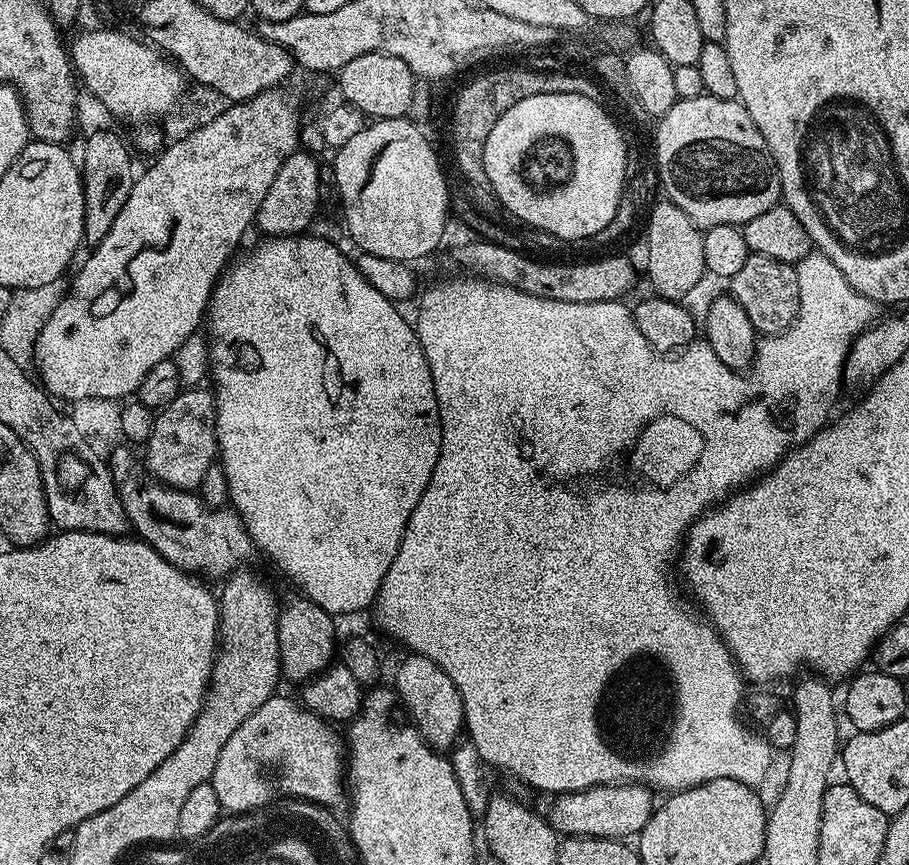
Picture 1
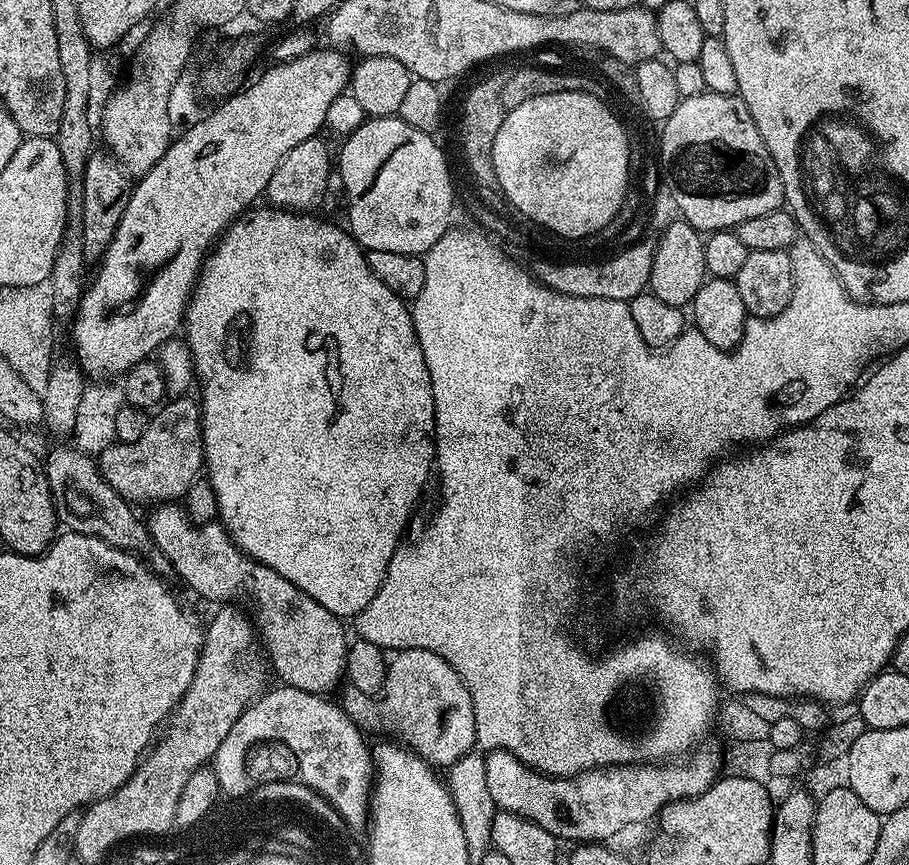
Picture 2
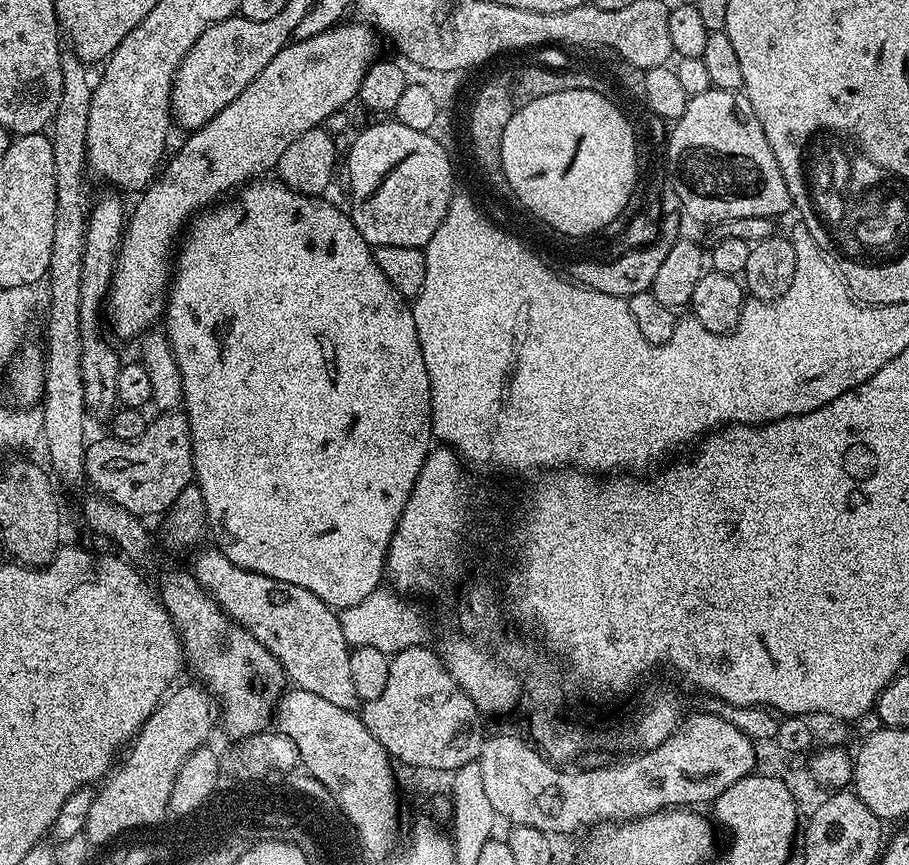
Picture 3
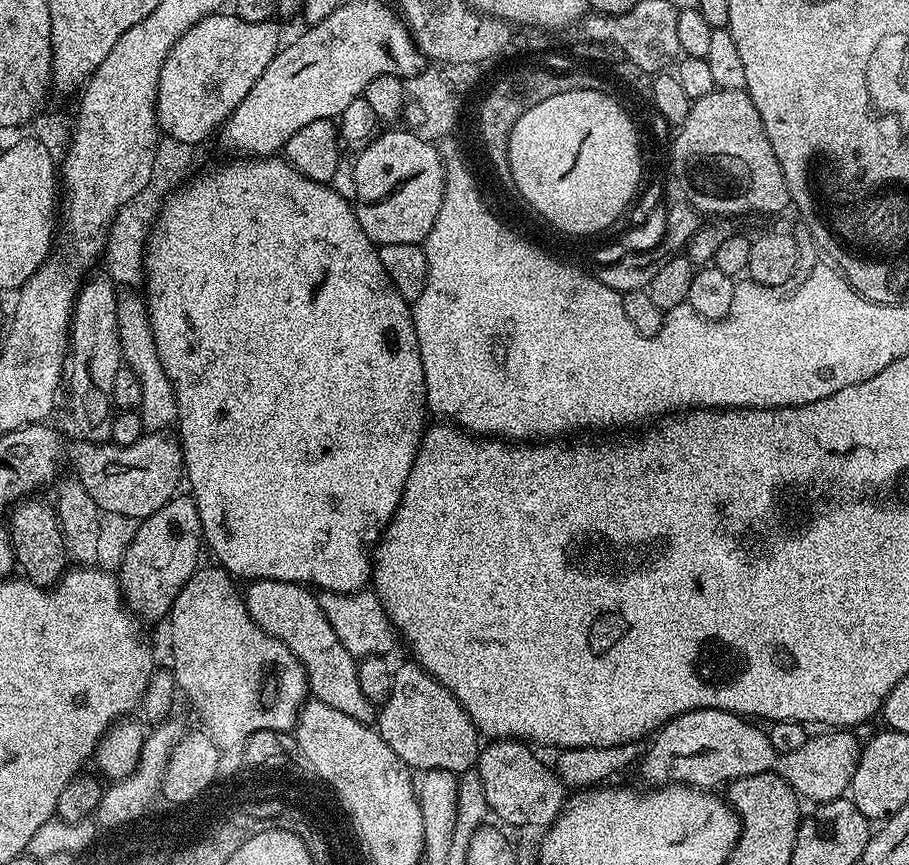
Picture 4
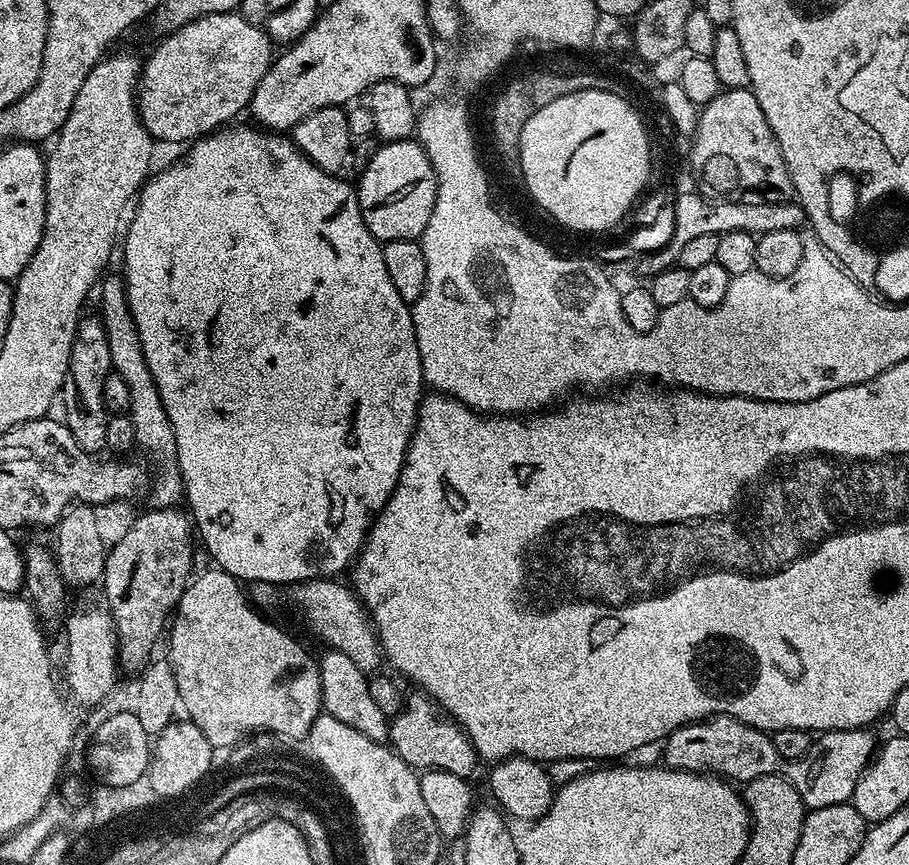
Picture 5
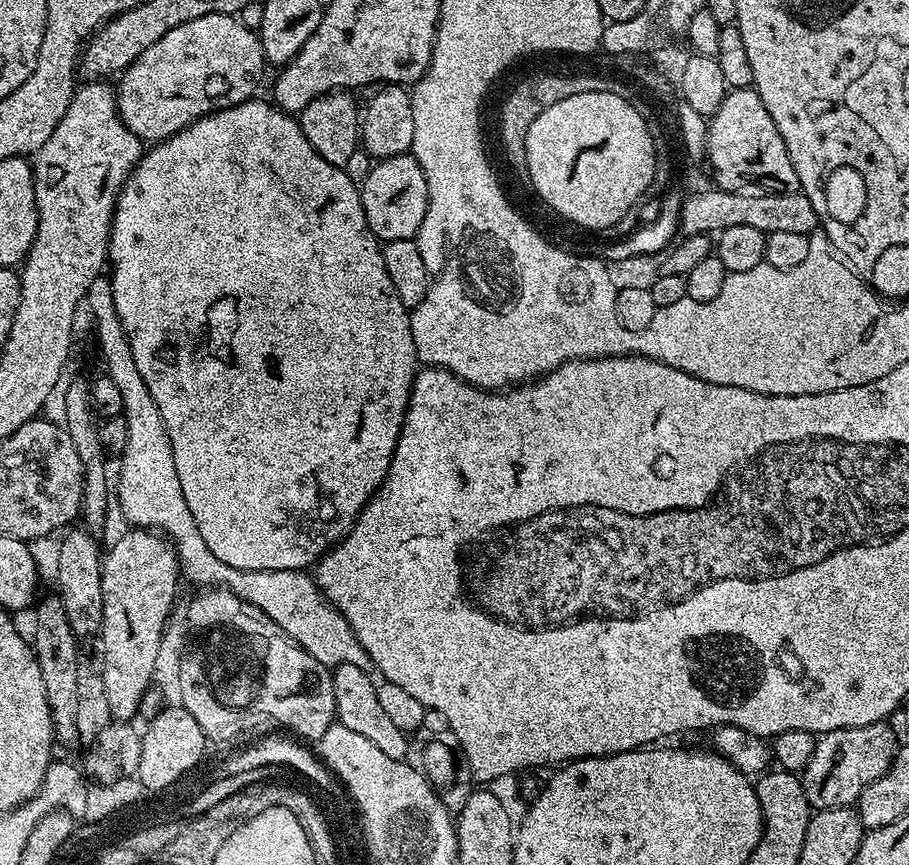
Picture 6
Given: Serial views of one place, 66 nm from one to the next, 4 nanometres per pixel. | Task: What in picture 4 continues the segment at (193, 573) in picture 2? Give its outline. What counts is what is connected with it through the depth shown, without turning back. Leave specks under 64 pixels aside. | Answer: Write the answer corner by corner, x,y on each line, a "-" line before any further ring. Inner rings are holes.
254,580
247,587
248,592
246,588
243,598
250,618
266,634
270,634
275,640
281,640
295,654
298,662
302,662
308,675
311,695
315,699
326,702
326,706
334,706
334,710
342,710
342,714
350,714
350,718
358,722
372,724
377,719
378,708
377,705
368,701
366,694
362,694
362,686
358,686
357,657
352,656
350,650
342,646
342,642
338,642
338,634
334,634
334,626
330,626
317,593
303,584
291,584
281,580

